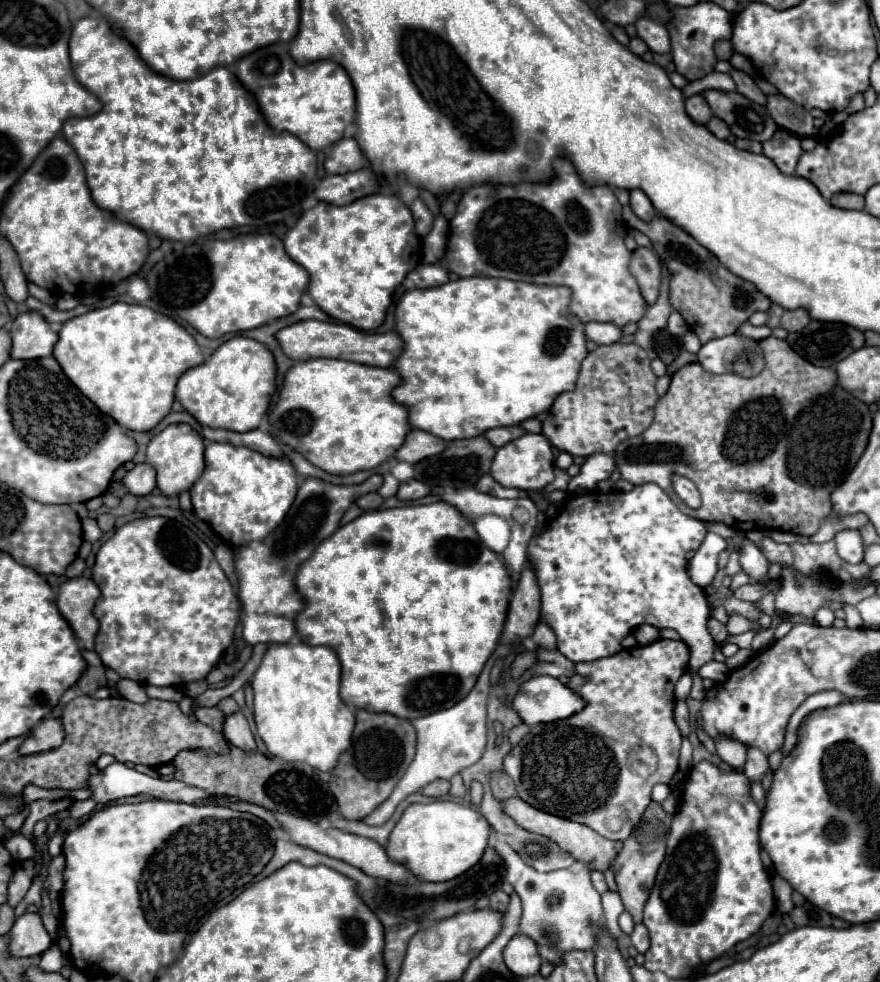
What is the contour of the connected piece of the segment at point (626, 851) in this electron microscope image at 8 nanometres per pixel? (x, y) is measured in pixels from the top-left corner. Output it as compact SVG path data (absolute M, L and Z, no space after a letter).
M651 801L649 807L645 809L643 817L641 817L641 823L647 823L647 825L637 825L633 829L633 833L623 841L623 849L619 851L619 855L613 861L613 871L615 871L615 883L617 883L619 897L625 905L625 911L631 913L635 923L641 923L641 919L643 919L645 901L649 897L649 891L653 889L657 869L659 869L659 865L665 857L665 839L667 839L671 815L667 815L659 803Z

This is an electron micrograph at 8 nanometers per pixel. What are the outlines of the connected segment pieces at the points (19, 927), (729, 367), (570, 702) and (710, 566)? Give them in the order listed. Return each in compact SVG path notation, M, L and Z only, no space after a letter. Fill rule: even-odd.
M23 913L15 919L9 931L9 955L33 957L49 949L49 933L45 931L39 913Z
M729 335L723 339L713 339L701 347L697 353L697 363L707 373L739 373L745 377L757 375L765 361L757 341Z
M535 675L521 683L513 699L513 709L525 725L567 719L583 705L583 699L573 689L549 675Z
M709 531L705 541L701 543L701 547L697 549L695 557L689 561L689 577L695 585L699 587L707 587L715 573L717 573L717 561L719 561L719 553L727 547L725 539L719 537L717 533Z

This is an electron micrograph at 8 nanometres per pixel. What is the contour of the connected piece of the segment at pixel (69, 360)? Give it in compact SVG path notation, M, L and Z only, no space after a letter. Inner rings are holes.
M113 303L109 307L93 309L63 323L53 357L61 363L65 375L69 375L69 379L73 379L73 383L77 383L77 387L81 387L105 415L117 419L117 423L129 431L151 431L157 427L157 423L171 413L177 379L187 369L205 361L201 347L183 325L151 307L129 303Z

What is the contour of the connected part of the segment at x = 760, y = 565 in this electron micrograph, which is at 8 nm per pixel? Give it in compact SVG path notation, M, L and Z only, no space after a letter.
M749 539L743 541L741 545L741 551L739 551L739 561L741 561L741 567L743 571L749 575L749 577L755 577L757 581L765 581L765 573L767 573L767 557L757 549L757 545Z

